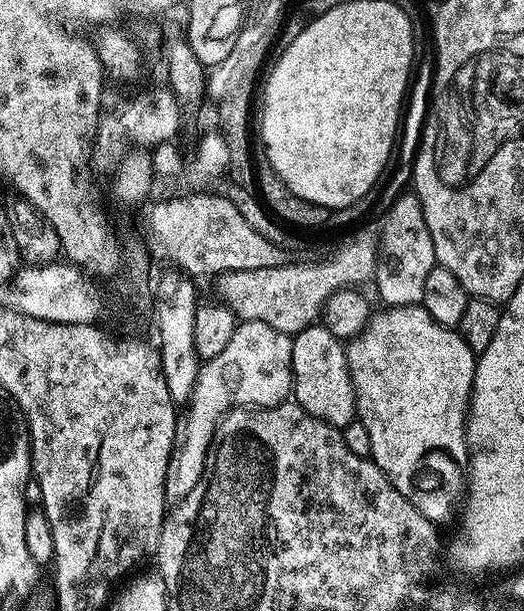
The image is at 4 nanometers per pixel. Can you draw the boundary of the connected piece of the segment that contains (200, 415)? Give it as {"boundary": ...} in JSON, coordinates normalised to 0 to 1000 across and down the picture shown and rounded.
{"boundary":[[[456,525],[427,574],[384,592],[344,714],[321,751],[321,777],[313,784],[319,828],[338,828],[382,791],[408,707],[429,676],[448,666],[531,663],[555,648],[559,633],[555,547],[527,542],[511,529]]]}

